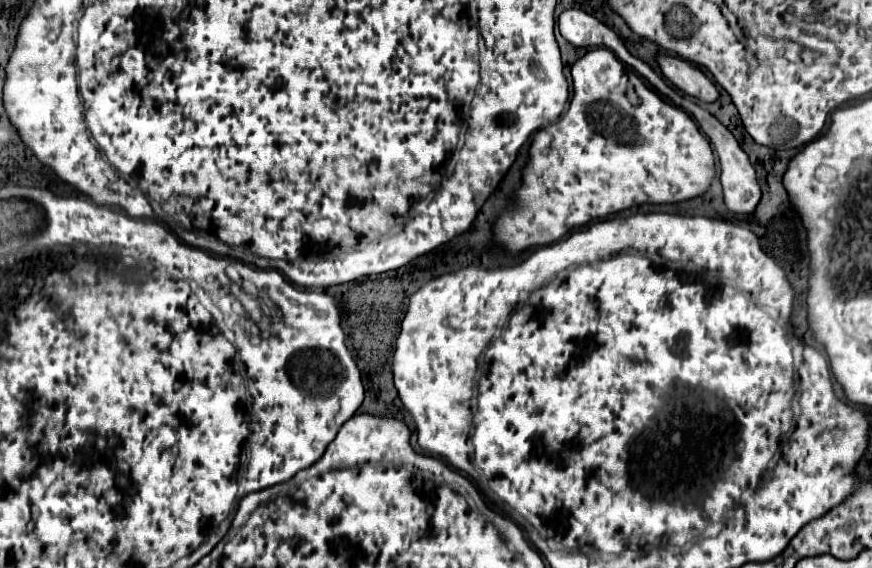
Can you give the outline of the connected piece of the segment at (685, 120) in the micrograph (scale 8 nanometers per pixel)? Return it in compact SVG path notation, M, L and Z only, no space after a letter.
M593 49L589 53L585 53L579 61L575 61L575 65L571 67L571 77L573 77L573 97L569 103L569 109L555 121L545 125L543 129L539 129L532 139L529 149L529 163L523 169L521 189L517 191L517 205L513 209L507 209L497 225L495 225L495 241L501 243L509 253L517 255L519 251L531 247L531 245L547 245L553 243L557 239L561 239L569 229L573 227L581 227L593 219L617 213L617 211L625 211L633 205L641 205L641 203L677 203L677 201L685 201L685 199L693 199L701 193L707 191L713 175L715 175L715 165L713 165L713 151L709 141L699 133L699 127L695 125L695 121L683 111L675 111L675 105L663 101L655 91L651 91L643 79L639 75L635 75L631 69L627 69L611 51L607 49Z

